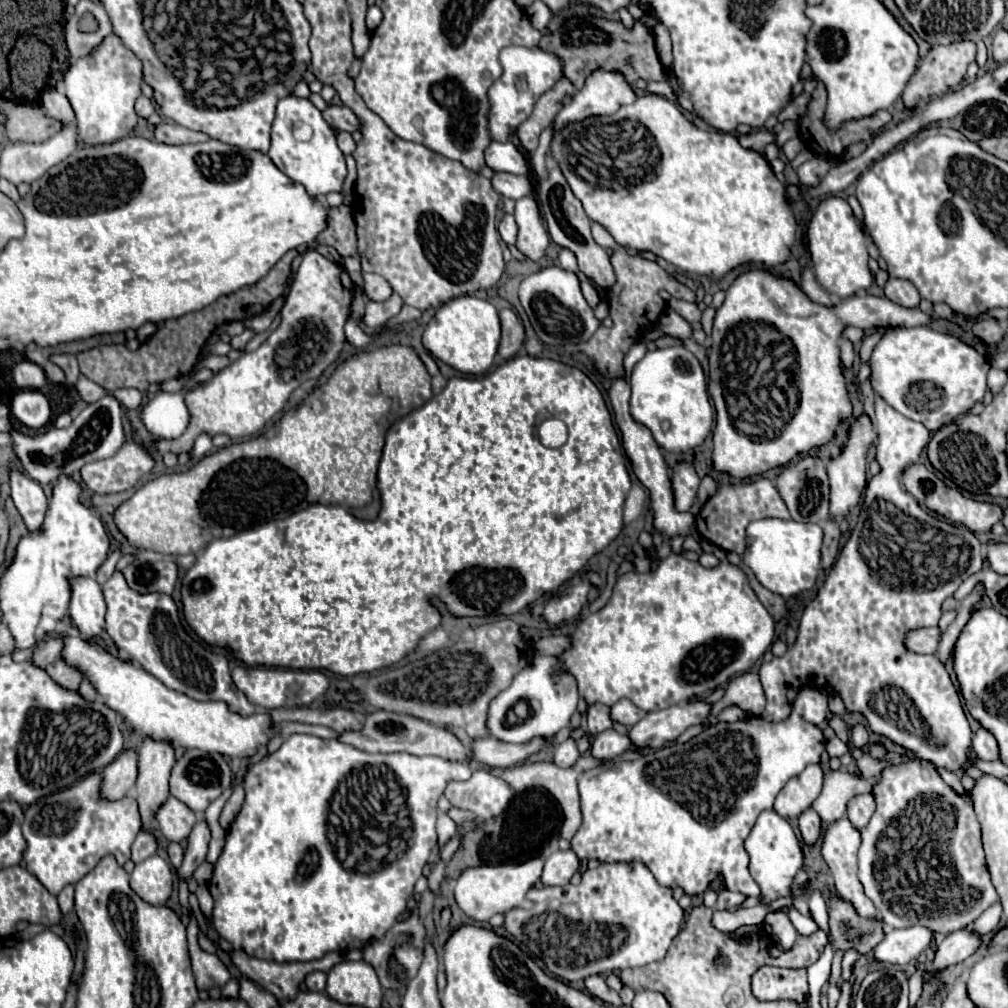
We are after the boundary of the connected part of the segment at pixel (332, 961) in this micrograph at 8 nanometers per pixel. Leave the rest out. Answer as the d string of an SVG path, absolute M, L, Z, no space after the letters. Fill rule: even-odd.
M232 950L230 958L236 964L236 968L250 980L254 980L258 986L268 990L276 996L276 1000L284 1002L288 998L294 998L298 992L300 982L314 970L320 970L320 966L334 966L342 961L341 953L330 952L320 960L309 962L292 962L292 964L280 964L280 962L268 962L254 958L246 954L244 950Z

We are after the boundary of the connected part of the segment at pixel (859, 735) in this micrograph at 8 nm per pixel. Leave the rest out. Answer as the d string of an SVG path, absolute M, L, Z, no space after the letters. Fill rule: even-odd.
M854 726L850 738L852 738L852 744L854 744L856 748L864 748L864 746L870 742L870 740L868 740L868 732L866 732L864 726Z

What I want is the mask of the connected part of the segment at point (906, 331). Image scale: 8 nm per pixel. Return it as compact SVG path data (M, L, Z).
M916 326L916 328L885 329L870 356L870 368L872 368L872 374L870 374L872 390L886 404L890 404L900 414L924 424L930 432L936 432L944 424L950 424L952 420L956 420L960 414L966 414L978 400L984 400L986 374L990 370L990 362L982 354L978 354L972 346L958 340L956 336L936 332L930 326Z

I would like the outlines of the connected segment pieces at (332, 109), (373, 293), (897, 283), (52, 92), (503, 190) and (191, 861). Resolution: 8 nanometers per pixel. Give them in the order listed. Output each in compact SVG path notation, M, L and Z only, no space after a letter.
M328 104L326 110L322 110L322 116L326 118L328 126L334 130L334 132L354 132L358 130L360 122L358 118L354 116L354 112L346 106L334 106L334 104Z
M364 274L364 290L368 298L378 302L384 302L392 296L392 286L380 274Z
M890 278L884 286L884 294L888 300L892 300L904 308L918 308L918 304L920 304L920 294L918 294L916 286L908 280Z
M46 88L40 96L40 102L44 104L44 108L52 118L62 120L64 124L70 124L74 120L74 110L70 106L70 100L66 98L66 94L58 92L56 88Z
M498 172L492 178L492 184L502 196L512 198L512 200L518 200L518 198L534 194L534 184L532 184L530 176L516 176L516 174Z
M200 818L196 826L192 828L192 834L188 838L184 862L178 868L178 874L184 878L190 878L192 872L204 862L206 852L208 852L208 842L210 842L210 826L206 826L206 818Z

